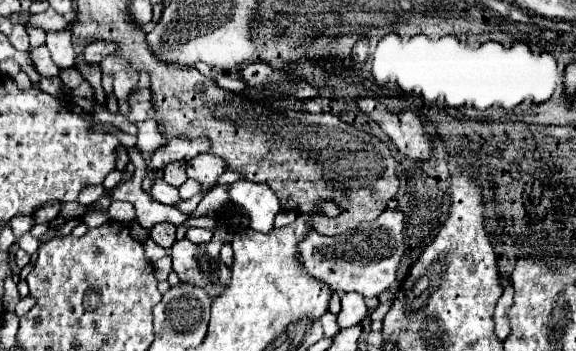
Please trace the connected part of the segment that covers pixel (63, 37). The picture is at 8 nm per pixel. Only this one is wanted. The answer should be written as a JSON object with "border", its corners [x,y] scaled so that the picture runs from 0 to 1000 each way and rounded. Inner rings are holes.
{"border":[[[85,88],[82,94],[82,140],[89,151],[92,179],[102,197],[120,197],[120,191],[130,185],[130,145],[123,134],[123,94]]]}

